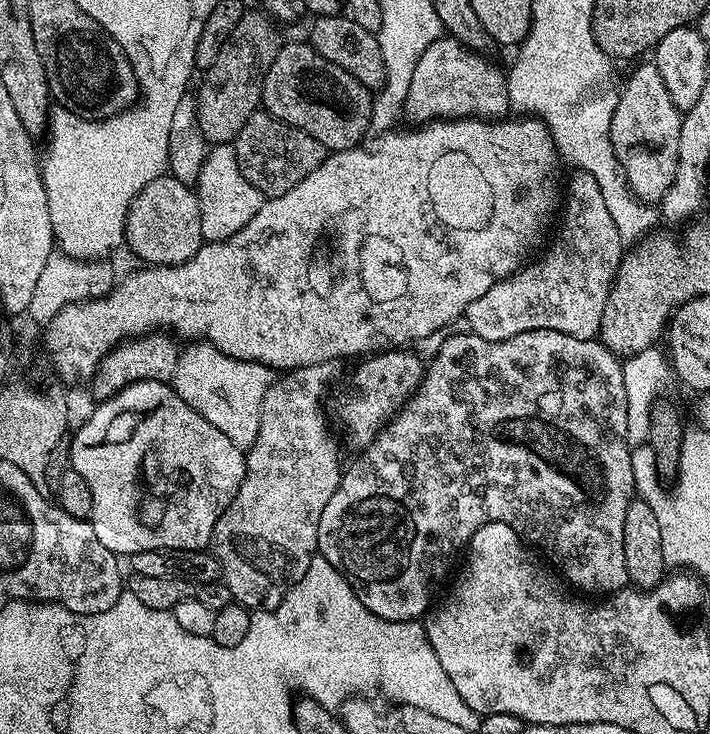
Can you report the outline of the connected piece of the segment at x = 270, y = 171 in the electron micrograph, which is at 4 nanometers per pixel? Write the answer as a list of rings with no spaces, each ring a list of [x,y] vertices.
[[[257,110],[242,126],[235,138],[238,166],[242,166],[242,174],[246,174],[246,182],[258,189],[261,197],[271,198],[286,194],[286,190],[294,190],[306,174],[318,170],[318,166],[326,155],[322,142],[318,142],[310,134],[274,118],[269,112]]]

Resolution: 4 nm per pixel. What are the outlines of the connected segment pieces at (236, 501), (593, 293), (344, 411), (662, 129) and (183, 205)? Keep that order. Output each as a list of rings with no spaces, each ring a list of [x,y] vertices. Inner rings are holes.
[[[331,363],[293,368],[285,371],[281,380],[279,377],[273,381],[262,404],[258,438],[244,457],[242,486],[212,531],[210,551],[220,564],[222,579],[230,586],[233,601],[249,610],[267,605],[264,603],[271,592],[279,593],[297,584],[306,574],[312,557],[317,555],[318,522],[322,522],[322,510],[326,510],[326,502],[334,498],[342,475],[340,448],[328,433],[328,424],[320,409],[324,391],[336,376],[336,367]]]
[[[577,171],[575,175],[566,184],[566,199],[562,204],[564,221],[560,224],[560,233],[544,260],[521,267],[519,272],[490,286],[490,290],[486,290],[478,302],[470,302],[466,324],[473,336],[486,338],[490,342],[502,342],[530,330],[558,330],[574,338],[591,340],[599,333],[612,281],[616,279],[616,271],[620,268],[626,245],[618,234],[618,226],[614,226],[614,218],[610,218],[610,209],[602,198],[602,190],[598,190],[598,182],[594,182],[594,178],[586,172]]]
[[[389,350],[369,355],[352,372],[352,386],[345,390],[336,406],[336,416],[348,435],[348,440],[357,450],[363,450],[376,439],[380,429],[392,419],[405,404],[409,396],[424,380],[425,365],[420,365],[421,357],[412,350]]]
[[[655,63],[639,64],[629,74],[624,89],[619,89],[610,138],[632,193],[644,203],[655,205],[670,190],[678,170],[682,113],[676,109],[674,102],[670,102],[666,82],[662,82],[662,74],[658,74]]]
[[[170,174],[159,176],[134,198],[126,218],[124,239],[140,262],[148,266],[181,264],[194,258],[206,242],[202,234],[199,195]]]

